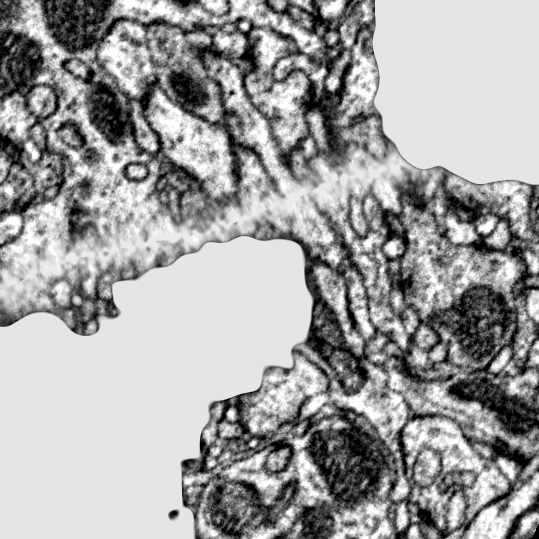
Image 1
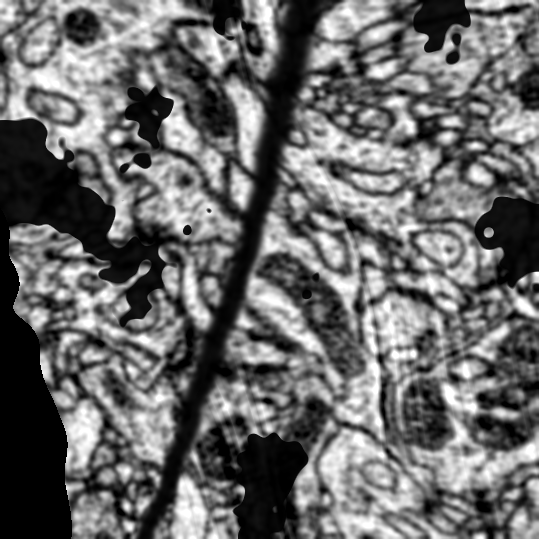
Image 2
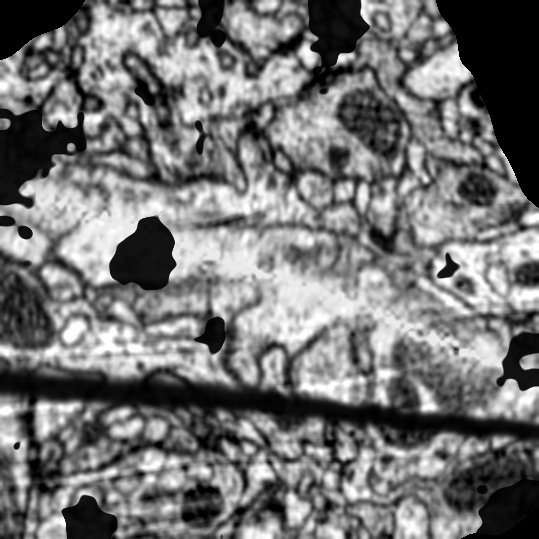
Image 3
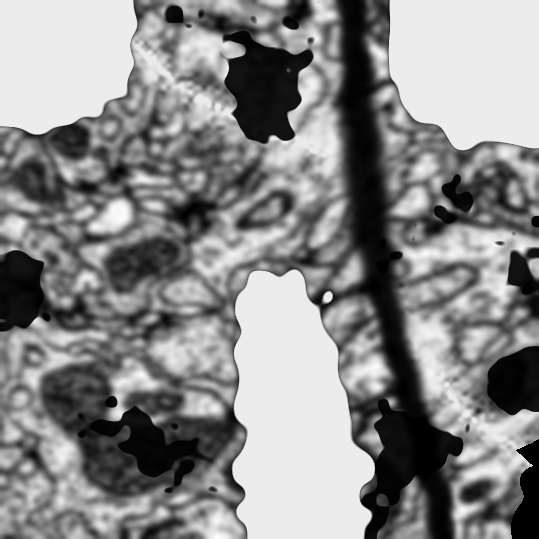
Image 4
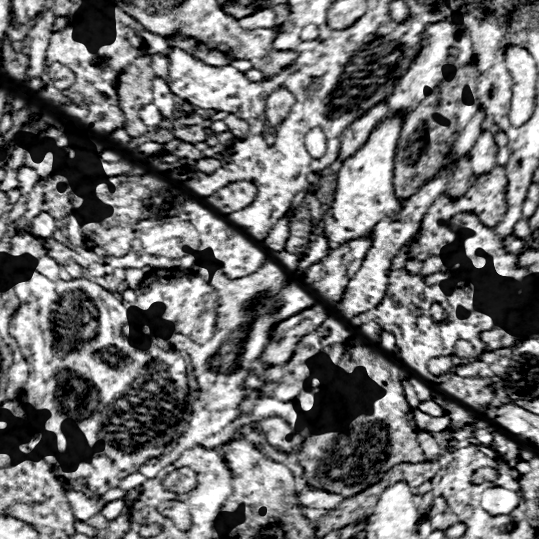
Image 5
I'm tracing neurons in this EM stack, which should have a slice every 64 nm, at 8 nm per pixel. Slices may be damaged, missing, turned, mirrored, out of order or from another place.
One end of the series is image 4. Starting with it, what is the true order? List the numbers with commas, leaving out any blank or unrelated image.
4, 3, 5, 1, 2

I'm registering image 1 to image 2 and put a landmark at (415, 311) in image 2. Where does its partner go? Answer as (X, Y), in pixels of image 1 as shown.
(263, 397)

